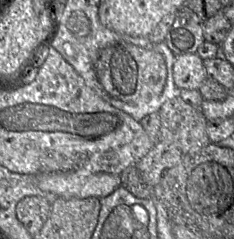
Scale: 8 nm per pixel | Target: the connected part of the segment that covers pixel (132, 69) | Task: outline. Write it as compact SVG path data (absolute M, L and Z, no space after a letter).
M117 41L103 48L99 52L95 70L103 89L113 98L129 104L142 104L160 95L168 74L165 58L161 53L152 47L142 47L128 41Z

